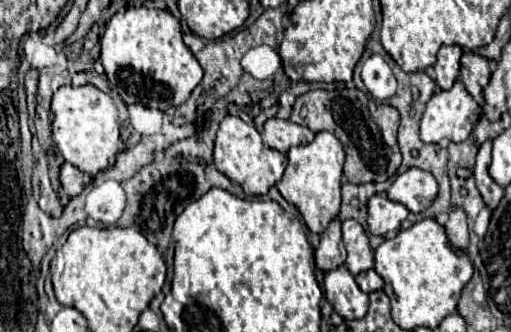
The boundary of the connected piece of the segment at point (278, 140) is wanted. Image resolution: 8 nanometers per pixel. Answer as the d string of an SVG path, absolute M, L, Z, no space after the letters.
M278 117L268 119L264 123L261 132L262 141L266 145L270 145L272 149L280 151L280 153L286 153L290 147L308 143L310 135L312 133L308 129L306 129L306 135L304 135L304 127L302 125L296 125L292 121L284 121L284 119L278 119Z

